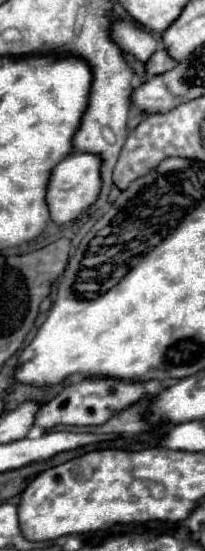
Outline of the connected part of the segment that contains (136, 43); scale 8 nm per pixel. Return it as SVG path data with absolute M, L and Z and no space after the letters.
M117 18L111 26L111 40L125 52L133 54L137 60L147 62L149 56L157 50L157 40L139 28L135 22Z

